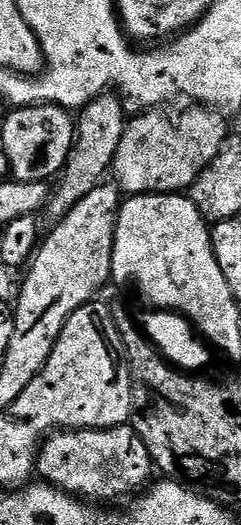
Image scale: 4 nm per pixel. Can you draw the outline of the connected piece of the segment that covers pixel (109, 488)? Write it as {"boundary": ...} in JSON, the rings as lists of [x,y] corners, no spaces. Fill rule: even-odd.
{"boundary":[[[129,424],[114,429],[55,431],[36,453],[36,473],[45,484],[98,507],[141,494],[151,480],[150,469],[152,473],[150,453]]]}

